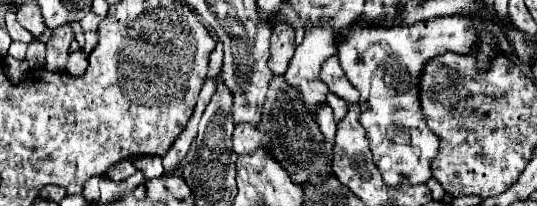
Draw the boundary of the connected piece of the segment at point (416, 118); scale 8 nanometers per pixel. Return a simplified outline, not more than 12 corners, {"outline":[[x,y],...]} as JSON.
{"outline":[[468,17],[346,27],[338,59],[386,185],[432,177],[418,77]]}

